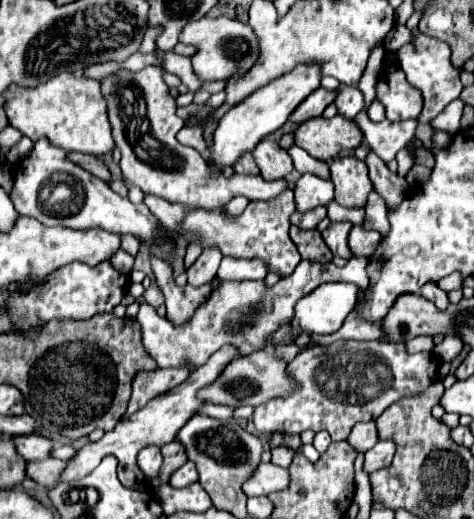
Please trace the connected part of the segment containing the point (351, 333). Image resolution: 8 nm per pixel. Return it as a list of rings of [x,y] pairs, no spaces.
[[[354,309],[350,313],[350,317],[344,321],[344,327],[340,331],[336,331],[331,335],[324,335],[324,337],[318,337],[318,335],[312,335],[312,341],[316,341],[318,345],[330,345],[334,341],[346,341],[346,339],[370,339],[370,341],[378,341],[382,339],[382,329],[370,321],[364,321],[360,319],[358,311]]]

